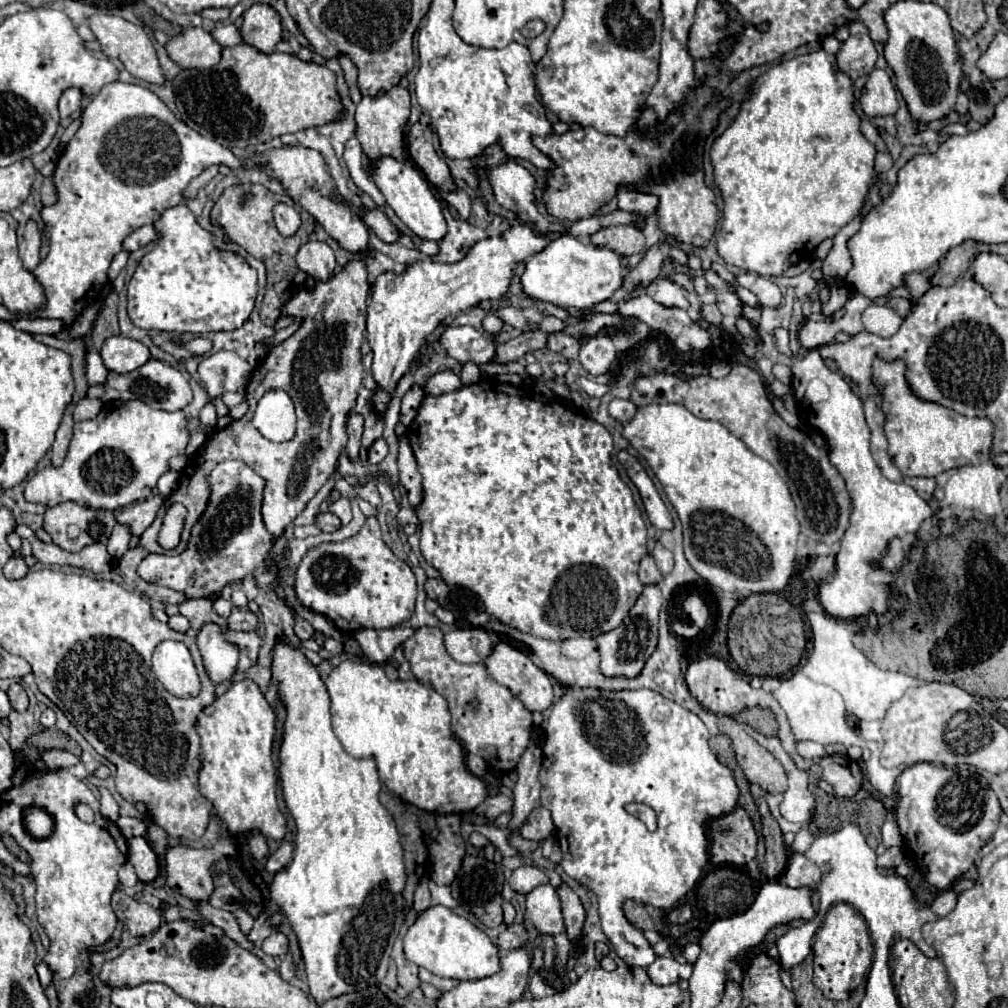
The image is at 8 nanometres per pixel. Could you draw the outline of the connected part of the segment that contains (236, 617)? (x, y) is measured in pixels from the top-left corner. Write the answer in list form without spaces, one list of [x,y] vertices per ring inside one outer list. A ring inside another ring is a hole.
[[[233,608],[231,616],[227,618],[227,626],[231,630],[257,630],[259,628],[259,620],[251,610],[241,610],[241,608]]]

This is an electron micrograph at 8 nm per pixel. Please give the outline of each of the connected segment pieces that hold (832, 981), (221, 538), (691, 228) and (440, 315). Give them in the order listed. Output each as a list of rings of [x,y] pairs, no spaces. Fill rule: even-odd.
[[[837,902],[831,906],[831,910],[825,916],[823,926],[819,928],[819,932],[815,934],[813,942],[813,956],[814,956],[814,974],[813,982],[829,1000],[847,1000],[849,992],[855,990],[863,978],[867,976],[872,965],[873,945],[869,932],[867,932],[867,924],[863,920],[863,916],[849,904],[845,902]]]
[[[227,460],[217,464],[217,468],[209,474],[209,488],[211,496],[207,508],[193,526],[187,548],[179,556],[149,554],[141,560],[137,568],[139,576],[151,584],[183,592],[189,598],[207,598],[219,594],[227,584],[251,576],[257,588],[273,588],[279,600],[289,606],[297,616],[307,620],[315,630],[339,642],[345,642],[345,632],[341,632],[327,616],[303,606],[295,594],[293,584],[279,578],[279,562],[285,560],[285,554],[275,550],[277,538],[269,534],[261,516],[265,480],[245,462]]]
[[[693,88],[689,100],[683,106],[681,116],[669,116],[673,132],[667,132],[659,142],[653,138],[637,138],[631,130],[625,138],[603,136],[595,128],[569,130],[563,136],[537,136],[535,146],[549,154],[557,162],[555,170],[549,170],[547,186],[543,192],[549,214],[559,220],[579,220],[593,216],[605,202],[609,202],[619,186],[635,186],[637,190],[657,194],[657,220],[665,234],[675,236],[693,248],[705,246],[717,224],[715,194],[703,182],[703,144],[707,134],[713,130],[719,112],[729,104],[723,100],[719,106],[709,104],[709,88]]]
[[[511,226],[503,236],[479,240],[463,260],[441,264],[431,258],[409,264],[401,274],[383,272],[371,286],[367,307],[367,342],[373,350],[373,378],[381,392],[375,394],[373,406],[383,412],[391,392],[401,376],[409,370],[425,338],[441,324],[443,318],[463,312],[481,300],[501,298],[511,284],[511,272],[517,262],[527,260],[549,246],[561,232],[537,234],[529,226]]]

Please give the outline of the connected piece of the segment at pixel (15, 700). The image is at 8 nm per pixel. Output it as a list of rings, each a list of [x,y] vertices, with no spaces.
[[[17,682],[11,684],[9,690],[7,690],[7,696],[9,696],[11,706],[13,706],[15,710],[19,710],[19,712],[27,710],[27,706],[29,706],[29,698],[27,698],[27,692],[25,692],[25,688],[23,688],[21,684],[17,684]]]

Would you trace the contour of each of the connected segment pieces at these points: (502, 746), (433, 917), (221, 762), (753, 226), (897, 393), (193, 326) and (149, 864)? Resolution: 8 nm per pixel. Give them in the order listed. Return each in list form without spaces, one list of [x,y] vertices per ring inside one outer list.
[[[425,626],[419,628],[413,638],[403,642],[403,652],[411,664],[413,676],[423,684],[431,684],[449,702],[453,734],[461,740],[467,752],[479,754],[495,770],[515,770],[531,738],[531,712],[509,688],[495,682],[483,664],[455,662],[445,652],[441,634],[439,628]]]
[[[441,904],[423,910],[409,926],[403,938],[403,952],[409,962],[443,978],[475,980],[491,976],[499,970],[499,954],[489,936],[467,918],[457,916],[453,910]]]
[[[249,678],[235,682],[199,714],[197,732],[203,750],[199,790],[225,820],[229,834],[257,832],[281,842],[287,832],[287,822],[277,806],[277,774],[273,766],[275,714],[257,684]]]
[[[823,48],[811,54],[801,54],[781,64],[775,64],[765,74],[755,78],[749,88],[751,88],[751,94],[745,96],[737,118],[713,142],[711,152],[709,152],[711,164],[713,164],[713,180],[717,188],[721,190],[721,198],[723,198],[723,220],[717,232],[717,250],[719,250],[719,256],[727,264],[733,264],[745,272],[755,272],[761,276],[783,276],[789,266],[807,258],[817,248],[817,244],[821,244],[825,238],[833,238],[861,210],[865,196],[869,192],[869,186],[873,184],[873,160],[875,160],[877,150],[861,132],[861,118],[857,116],[853,108],[853,102],[855,102],[853,80],[845,72],[839,70],[835,56],[827,54]]]
[[[875,356],[871,376],[873,384],[883,386],[881,410],[885,414],[889,456],[903,476],[937,476],[943,470],[989,460],[993,424],[987,418],[967,418],[937,402],[915,396],[907,382],[905,362],[901,358],[885,360],[881,356]]]
[[[185,204],[167,208],[153,226],[159,236],[157,246],[141,258],[127,286],[127,312],[133,324],[143,330],[191,332],[197,336],[241,328],[255,306],[257,270],[251,268],[243,256],[231,250],[219,250],[213,242],[211,232],[201,228],[195,214]]]
[[[139,836],[139,838],[131,838],[127,844],[129,844],[129,862],[135,866],[139,880],[153,882],[159,875],[159,862],[147,840]]]

